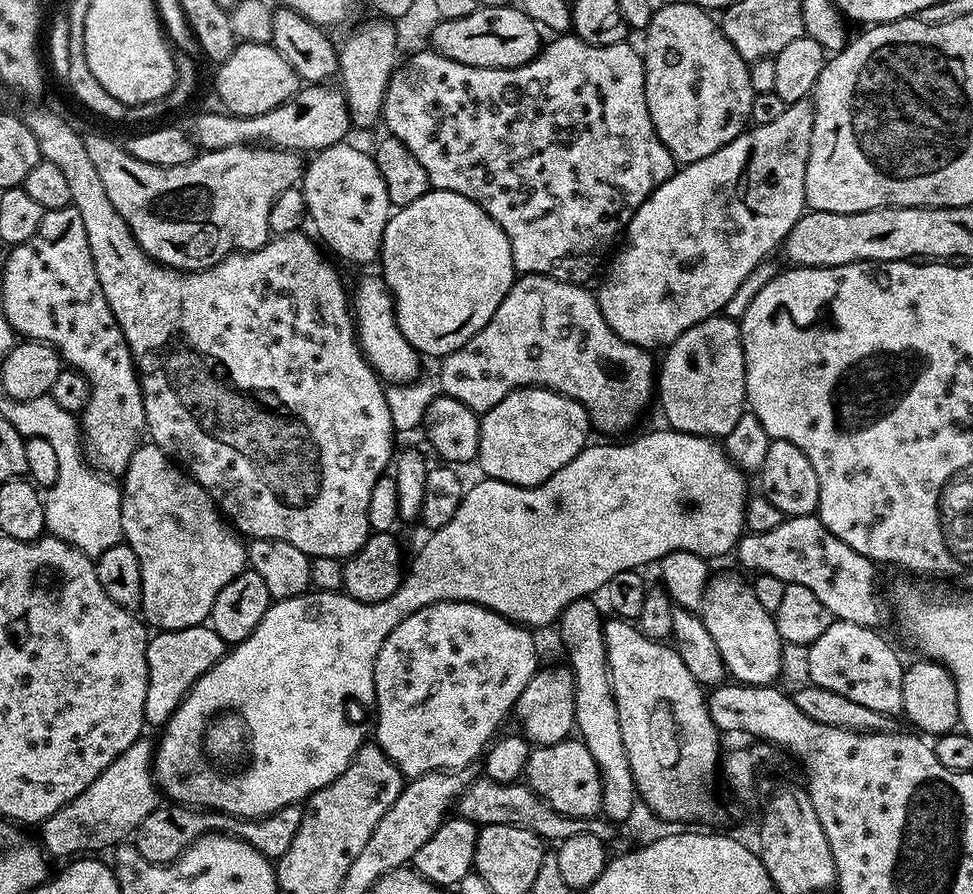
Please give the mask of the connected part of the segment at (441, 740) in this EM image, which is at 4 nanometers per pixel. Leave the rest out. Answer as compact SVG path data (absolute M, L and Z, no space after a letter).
M443 600L437 604L428 604L422 610L410 614L382 642L382 650L378 650L378 658L374 666L374 690L376 699L376 736L375 743L392 759L394 766L405 778L413 778L426 775L428 772L443 772L445 770L464 770L467 764L472 764L484 754L490 741L501 731L500 723L509 718L515 704L518 702L522 690L526 689L526 684L538 669L536 663L536 644L532 641L533 633L527 627L521 626L514 620L507 620L505 616L500 616L497 612L491 612L488 608L480 604L467 604L465 600Z

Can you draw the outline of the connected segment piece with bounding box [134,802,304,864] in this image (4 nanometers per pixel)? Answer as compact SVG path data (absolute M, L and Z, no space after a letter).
M164 802L136 827L134 843L138 854L142 854L146 862L169 864L177 860L199 836L205 836L208 832L217 832L233 836L254 846L254 850L258 850L275 862L282 854L286 854L286 850L290 850L290 842L294 842L294 834L298 834L298 826L302 826L303 813L304 809L300 804L290 804L282 806L282 810L274 810L274 814L269 816L249 818L202 808L189 808L186 804Z

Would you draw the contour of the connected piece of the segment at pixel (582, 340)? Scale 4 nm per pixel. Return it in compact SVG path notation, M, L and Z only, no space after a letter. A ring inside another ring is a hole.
M521 275L506 298L502 298L486 327L439 361L439 391L450 398L458 398L458 402L470 406L478 414L486 414L516 388L549 388L577 400L586 410L589 425L595 431L596 428L600 432L626 431L647 410L651 400L653 403L658 368L654 360L652 364L653 353L649 349L626 342L610 330L606 318L602 318L600 303L586 289L552 276Z

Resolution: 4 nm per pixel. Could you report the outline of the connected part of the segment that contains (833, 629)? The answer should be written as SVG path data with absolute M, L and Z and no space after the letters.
M833 619L825 632L814 643L807 645L807 679L822 690L835 690L870 710L878 710L887 716L903 713L902 678L906 664L900 661L899 654L880 634L874 628Z

